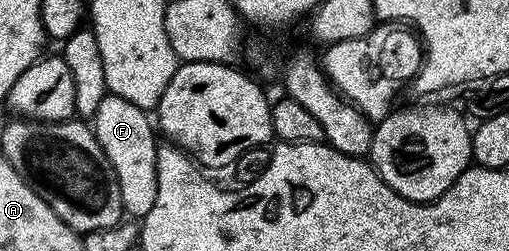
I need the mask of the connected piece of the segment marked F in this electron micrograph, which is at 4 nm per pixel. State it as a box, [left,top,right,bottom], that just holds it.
[92,95,159,219]

